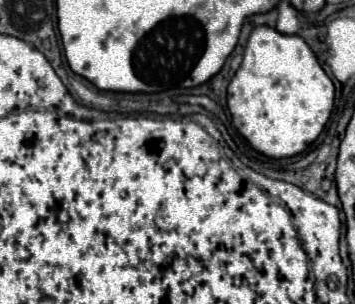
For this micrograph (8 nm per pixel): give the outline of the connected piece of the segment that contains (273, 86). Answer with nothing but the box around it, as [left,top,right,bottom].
[227,25,333,159]

